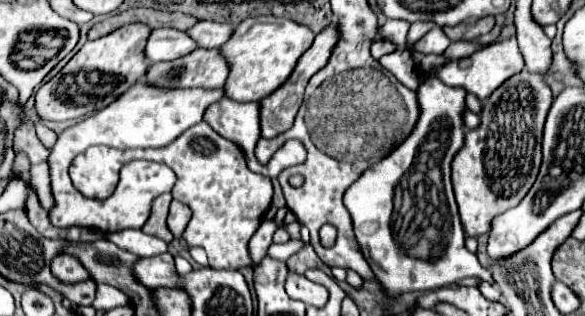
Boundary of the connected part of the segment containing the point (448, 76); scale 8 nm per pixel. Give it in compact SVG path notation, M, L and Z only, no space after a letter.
M516 36L503 40L499 44L491 44L489 48L477 50L475 54L471 54L469 58L461 58L461 60L453 60L447 62L443 66L435 66L433 70L433 78L439 78L443 84L447 86L455 86L455 88L465 88L467 92L475 94L479 100L485 100L497 86L501 86L501 82L505 82L507 78L511 78L513 74L521 72L521 68L525 66L523 62L523 54L519 50Z

